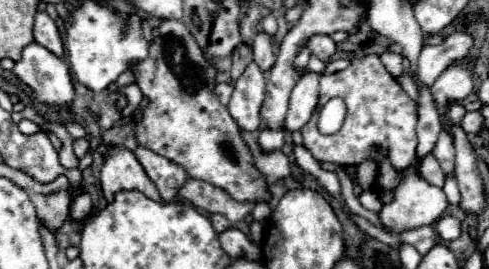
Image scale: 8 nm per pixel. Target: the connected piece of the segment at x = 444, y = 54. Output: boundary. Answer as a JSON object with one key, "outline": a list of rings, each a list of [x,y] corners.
{"outline":[[[453,33],[441,45],[425,45],[419,55],[417,75],[419,79],[431,87],[435,79],[457,61],[463,61],[473,45],[473,39],[467,33]]]}

